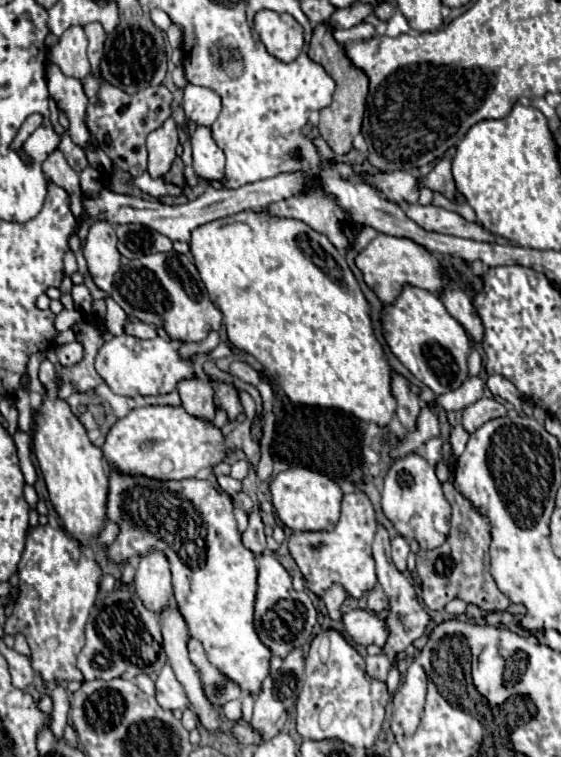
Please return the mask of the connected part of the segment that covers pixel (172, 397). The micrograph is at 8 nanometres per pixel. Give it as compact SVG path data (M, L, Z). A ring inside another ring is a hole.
M171 391L167 395L157 395L157 397L145 397L147 405L171 405L171 407L179 407L181 399L177 395L177 391Z

